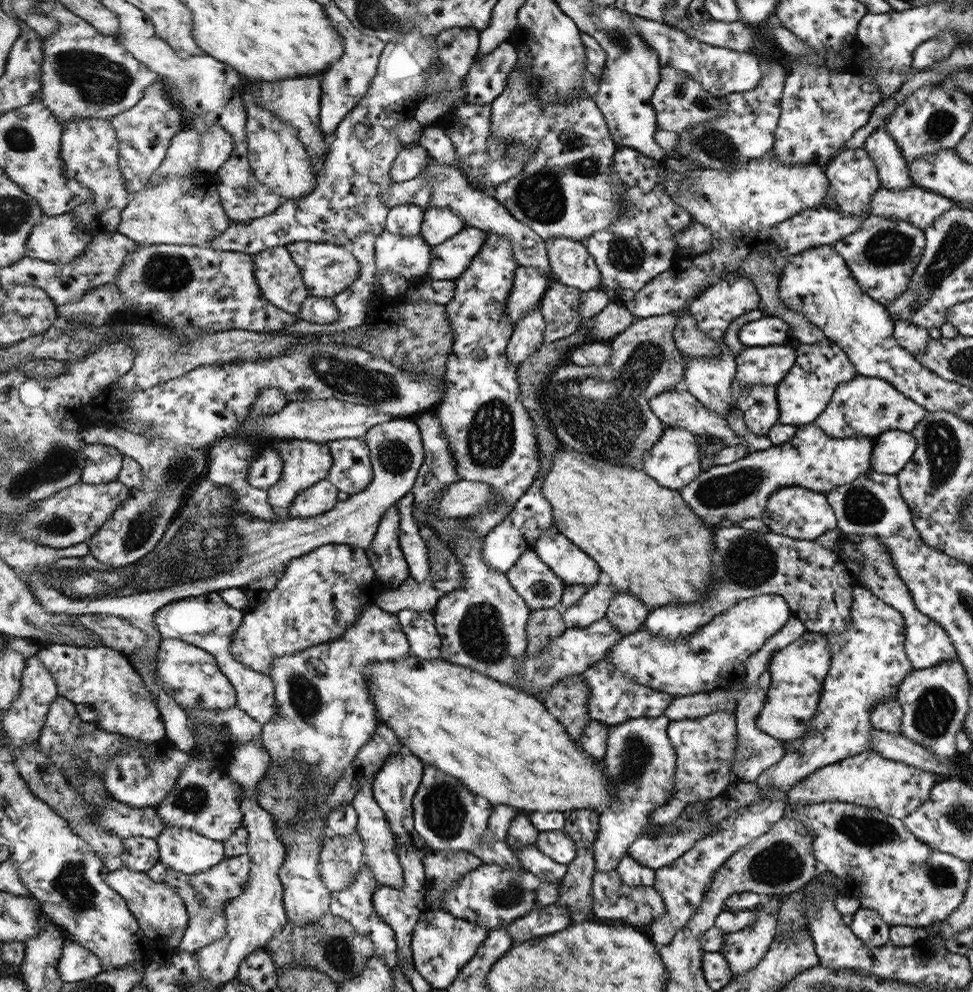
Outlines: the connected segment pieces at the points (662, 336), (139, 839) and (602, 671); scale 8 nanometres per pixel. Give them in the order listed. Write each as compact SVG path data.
M682 308L680 311L674 311L662 315L661 317L641 318L635 320L628 328L626 328L626 330L624 330L624 332L621 332L621 334L618 334L618 336L615 336L610 340L609 345L612 347L612 354L609 362L602 366L583 367L565 361L563 364L553 369L553 372L551 372L550 376L546 378L546 382L544 382L542 392L538 394L539 409L537 411L546 413L549 421L552 422L552 428L554 428L554 432L556 432L556 436L558 436L558 438L568 446L568 448L572 448L572 450L576 450L576 452L583 452L584 454L590 452L590 455L594 458L601 459L602 461L606 460L606 462L610 462L610 464L614 464L614 466L642 467L644 464L645 453L654 448L657 442L661 440L661 437L664 436L666 427L666 424L661 421L660 417L653 413L652 407L650 406L650 400L656 397L657 394L671 391L679 383L683 383L683 378L685 377L685 358L678 349L676 340L673 338L673 330L677 326L681 311L682 313L687 312L687 308Z
M140 835L125 839L125 851L121 857L125 867L142 873L160 863L157 842Z
M599 661L584 675L585 682L589 685L589 712L593 720L605 723L608 726L616 726L630 721L634 718L657 718L664 715L664 711L671 705L673 698L671 694L654 690L649 686L642 688L636 681L626 678L619 670L612 667L612 663Z

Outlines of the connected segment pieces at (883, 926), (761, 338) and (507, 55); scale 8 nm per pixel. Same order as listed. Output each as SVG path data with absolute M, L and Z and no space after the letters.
M861 906L853 914L853 920L849 926L865 946L874 948L890 943L890 924L881 917L881 914L878 914L878 911L870 907Z
M762 316L744 324L740 339L747 347L796 342L791 326L781 318L772 316Z
M504 41L490 54L473 62L465 77L465 96L468 104L488 104L502 94L509 74L521 61L519 50Z

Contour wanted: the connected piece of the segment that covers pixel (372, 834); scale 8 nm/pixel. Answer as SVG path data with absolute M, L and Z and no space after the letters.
M372 780L357 792L356 796L351 801L351 805L357 812L357 832L363 840L364 864L368 865L372 876L382 885L391 886L394 888L402 888L403 873L398 855L396 854L396 841L394 840L393 832L388 828L385 812L378 806L378 803L373 799Z

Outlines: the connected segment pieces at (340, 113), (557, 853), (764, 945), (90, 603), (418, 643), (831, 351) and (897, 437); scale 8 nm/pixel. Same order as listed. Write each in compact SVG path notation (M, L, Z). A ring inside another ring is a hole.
M334 2L324 5L330 22L333 23L344 39L345 50L340 60L337 60L327 69L321 81L321 131L330 139L338 128L344 116L356 107L356 104L364 97L370 88L372 79L376 76L379 58L385 42L382 39L362 34L348 17L338 8Z
M563 830L540 832L535 846L540 848L546 855L562 865L569 866L577 856L577 839L573 834Z
M765 896L754 909L757 921L750 928L726 933L719 953L724 954L732 966L733 976L752 970L768 952L777 934L777 912L781 901L776 896Z
M401 417L390 422L373 426L364 436L368 443L370 455L372 456L373 480L358 495L350 495L348 499L338 501L335 508L328 513L318 517L305 519L293 518L285 520L265 521L254 517L245 517L240 514L232 514L228 517L224 510L230 508L235 502L233 490L228 487L220 487L213 483L206 476L202 476L197 484L192 486L185 494L184 504L173 518L172 524L166 529L162 537L162 546L150 554L150 558L144 558L138 564L114 568L104 562L100 562L92 553L83 557L63 558L48 566L40 567L36 572L20 572L24 581L32 584L34 595L40 599L42 605L52 613L58 615L92 615L108 614L124 617L132 622L136 627L146 631L148 642L144 649L136 650L130 655L136 668L139 670L148 689L152 690L156 706L162 715L165 723L165 735L168 740L174 742L178 750L189 753L195 745L195 736L190 729L189 714L164 690L162 690L153 679L150 663L159 652L159 645L163 638L156 628L156 615L164 606L172 601L182 600L187 597L198 597L209 593L220 592L230 588L246 587L252 581L270 577L273 573L283 572L285 567L295 558L302 557L314 549L329 544L352 545L362 547L366 552L376 538L377 529L385 512L396 505L401 498L410 493L414 484L417 482L418 473L425 462L424 442L420 427L411 417ZM136 659L142 659L140 664Z
M402 610L397 614L400 627L408 635L412 649L409 655L418 659L433 660L441 657L441 638L436 631L433 613Z
M827 337L816 344L797 343L796 349L796 364L789 370L785 381L776 388L780 402L780 422L799 427L814 423L832 400L837 387L856 376L857 369L846 350Z
M889 430L876 437L872 468L882 474L897 475L916 456L917 439L910 432Z

